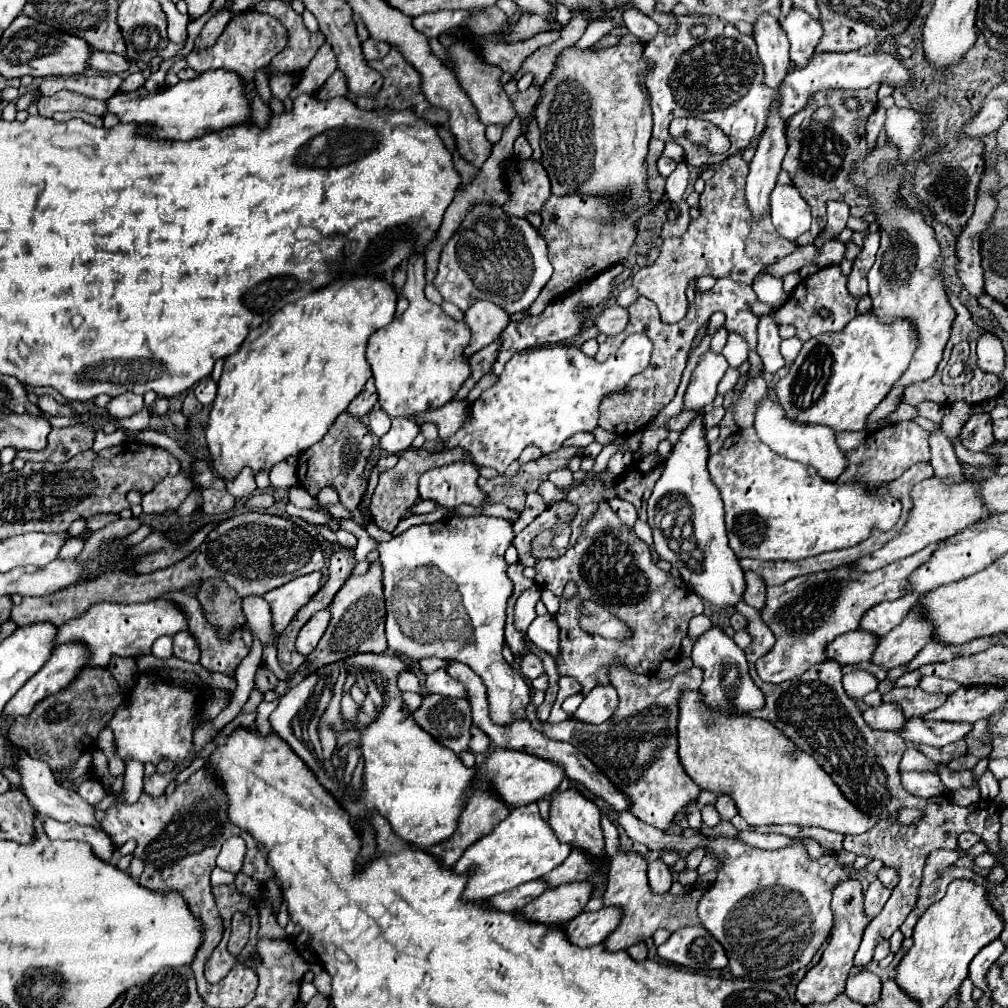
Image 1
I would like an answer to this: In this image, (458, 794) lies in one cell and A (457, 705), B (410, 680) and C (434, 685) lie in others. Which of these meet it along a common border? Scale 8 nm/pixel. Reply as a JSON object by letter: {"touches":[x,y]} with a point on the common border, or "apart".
{"A":{"touches":[431,735]},"B":{"touches":[401,671]},"C":"apart"}

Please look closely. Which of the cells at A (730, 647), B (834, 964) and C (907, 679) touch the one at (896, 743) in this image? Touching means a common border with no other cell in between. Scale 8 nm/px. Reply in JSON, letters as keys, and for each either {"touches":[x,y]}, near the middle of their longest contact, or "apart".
{"A":{"touches":[754,683]},"B":{"touches":[859,944]},"C":"apart"}

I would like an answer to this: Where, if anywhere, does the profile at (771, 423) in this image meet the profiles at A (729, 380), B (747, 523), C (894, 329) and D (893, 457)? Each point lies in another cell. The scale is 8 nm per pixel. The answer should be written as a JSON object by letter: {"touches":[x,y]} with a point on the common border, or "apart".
{"A":"apart","B":{"touches":[791,458]},"C":{"touches":[799,421]},"D":{"touches":[844,465]}}

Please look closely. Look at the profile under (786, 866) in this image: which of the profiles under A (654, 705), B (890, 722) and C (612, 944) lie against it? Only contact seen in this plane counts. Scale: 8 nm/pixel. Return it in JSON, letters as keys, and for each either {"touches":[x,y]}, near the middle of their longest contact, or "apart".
{"A":{"touches":[646,822]},"B":"apart","C":{"touches":[697,907]}}

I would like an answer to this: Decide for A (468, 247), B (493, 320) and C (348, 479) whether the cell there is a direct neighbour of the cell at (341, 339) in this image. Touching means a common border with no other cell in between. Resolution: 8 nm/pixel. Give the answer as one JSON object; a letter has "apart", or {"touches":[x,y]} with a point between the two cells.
{"A":"apart","B":"apart","C":{"touches":[322,436]}}

